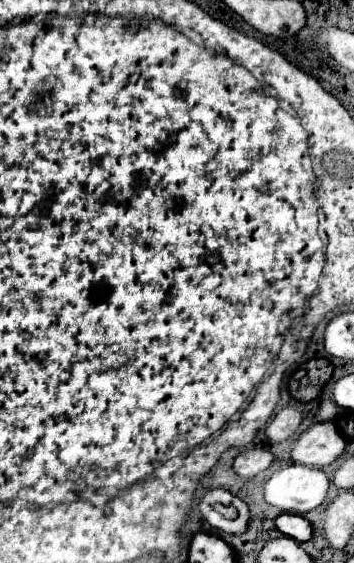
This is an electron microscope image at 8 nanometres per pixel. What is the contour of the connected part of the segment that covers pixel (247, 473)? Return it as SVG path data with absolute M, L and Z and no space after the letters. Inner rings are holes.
M248 448L234 458L234 472L244 478L254 478L262 470L266 470L272 462L272 454L264 448Z

